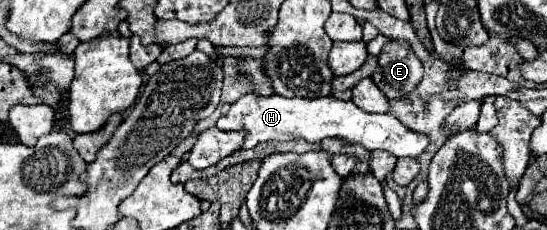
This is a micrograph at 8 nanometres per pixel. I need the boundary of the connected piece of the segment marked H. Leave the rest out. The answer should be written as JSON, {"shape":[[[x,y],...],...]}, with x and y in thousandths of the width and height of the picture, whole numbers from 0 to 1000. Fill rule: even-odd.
{"shape":[[[453,404],[439,422],[431,448],[424,448],[420,483],[399,517],[395,552],[406,570],[446,570],[450,578],[446,648],[461,648],[472,622],[486,622],[486,613],[559,604],[563,622],[578,622],[596,596],[622,596],[629,613],[654,622],[673,657],[702,648],[720,683],[761,683],[782,630],[782,596],[742,561],[717,500],[669,491],[640,439],[622,439],[607,422],[552,430],[552,422],[516,422],[516,413],[483,422],[483,413]]]}

